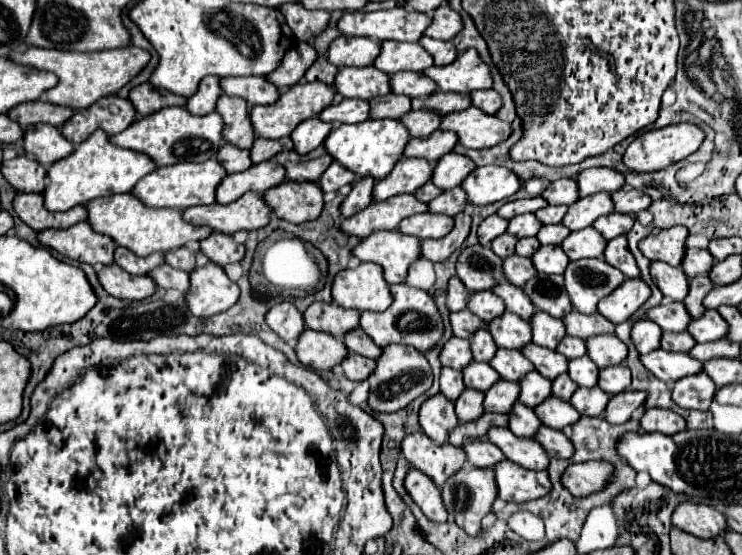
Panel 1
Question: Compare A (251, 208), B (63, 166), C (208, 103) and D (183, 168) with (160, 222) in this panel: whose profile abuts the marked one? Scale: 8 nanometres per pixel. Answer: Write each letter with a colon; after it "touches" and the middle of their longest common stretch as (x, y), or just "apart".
A: touches (194, 223)
B: touches (107, 195)
C: apart
D: touches (151, 206)

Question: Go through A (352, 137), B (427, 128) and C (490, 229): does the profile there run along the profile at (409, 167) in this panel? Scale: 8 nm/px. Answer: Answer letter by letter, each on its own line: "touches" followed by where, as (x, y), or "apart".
A: touches (390, 171)
B: apart
C: apart

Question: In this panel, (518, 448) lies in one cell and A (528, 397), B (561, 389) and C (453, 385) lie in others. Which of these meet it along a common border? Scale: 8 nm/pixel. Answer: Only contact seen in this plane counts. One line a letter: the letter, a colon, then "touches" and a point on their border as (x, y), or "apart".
A: apart
B: apart
C: apart

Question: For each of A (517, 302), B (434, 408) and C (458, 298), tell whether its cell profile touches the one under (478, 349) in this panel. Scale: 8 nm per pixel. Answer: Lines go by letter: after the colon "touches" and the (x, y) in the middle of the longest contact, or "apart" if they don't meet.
A: apart
B: apart
C: apart

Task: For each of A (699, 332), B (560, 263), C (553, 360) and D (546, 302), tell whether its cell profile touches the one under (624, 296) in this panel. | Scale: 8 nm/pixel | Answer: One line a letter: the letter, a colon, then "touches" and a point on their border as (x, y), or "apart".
A: apart
B: apart
C: apart
D: apart

